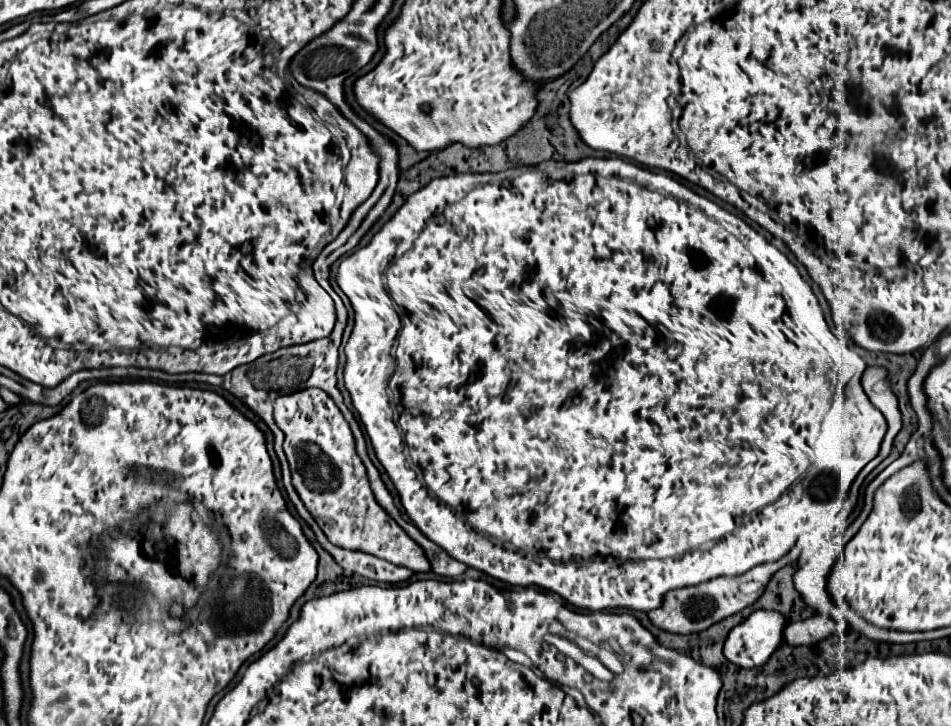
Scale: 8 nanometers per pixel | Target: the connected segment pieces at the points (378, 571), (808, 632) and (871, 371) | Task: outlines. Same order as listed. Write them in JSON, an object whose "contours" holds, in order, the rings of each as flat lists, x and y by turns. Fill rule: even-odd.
{"contours":[[[304,514,304,520,310,524,316,540,320,542,320,546,330,552,334,556,334,560,346,570,346,572,352,572,352,574,360,574,368,580,376,580,376,582,386,582,386,584,398,584,398,582,404,582,410,578,410,570,406,568,398,568,390,562,384,562,376,556,368,556,364,552,352,552,352,550,344,550,344,548,338,548,334,544,328,542,328,538,322,534,322,530,316,526,316,522,310,518,310,514]],[[814,614,808,620,788,624,782,632,782,640,784,640,784,644,790,644,790,646,816,644,816,642,824,640,826,636,830,636,832,632,834,632,834,620,830,616]],[[868,366,864,376,862,376,862,386,866,396,870,398,870,402,884,414,888,430,886,436,882,440,882,448,880,454,890,454,892,450,892,440,898,434,898,430,902,428,902,420,900,420,900,410,898,410,898,400,896,394,890,388,888,382,888,372,884,368,876,368,876,366]]]}

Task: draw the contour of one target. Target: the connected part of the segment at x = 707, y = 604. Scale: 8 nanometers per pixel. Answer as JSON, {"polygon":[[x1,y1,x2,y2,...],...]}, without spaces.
{"polygon":[[796,546,782,556,780,560,772,562,772,564,758,564,756,568,750,568,746,574,740,576,720,576,714,580,708,580,704,584,698,586,690,586,690,588,678,588,678,590,670,590,664,594,664,602,660,608,648,612,648,618,652,620,654,626,658,626,660,630,666,632,674,632,674,634,692,634,692,632,702,632,706,628,710,628,712,624,744,610,746,606,754,604,760,594,764,592,768,580,772,578,774,572,778,572,782,566,796,562,796,558,800,556,800,548]]}

